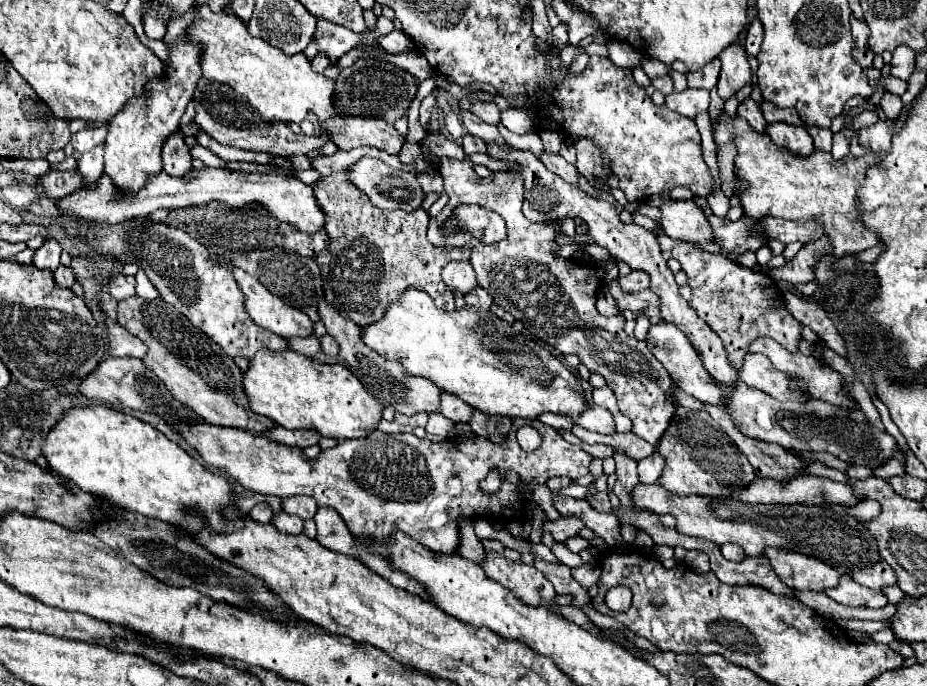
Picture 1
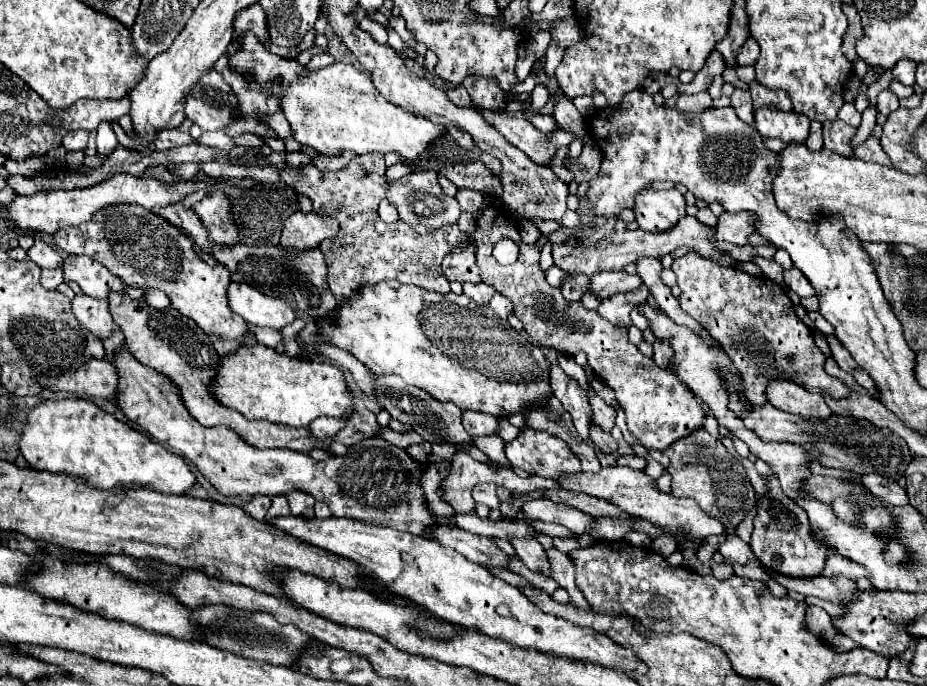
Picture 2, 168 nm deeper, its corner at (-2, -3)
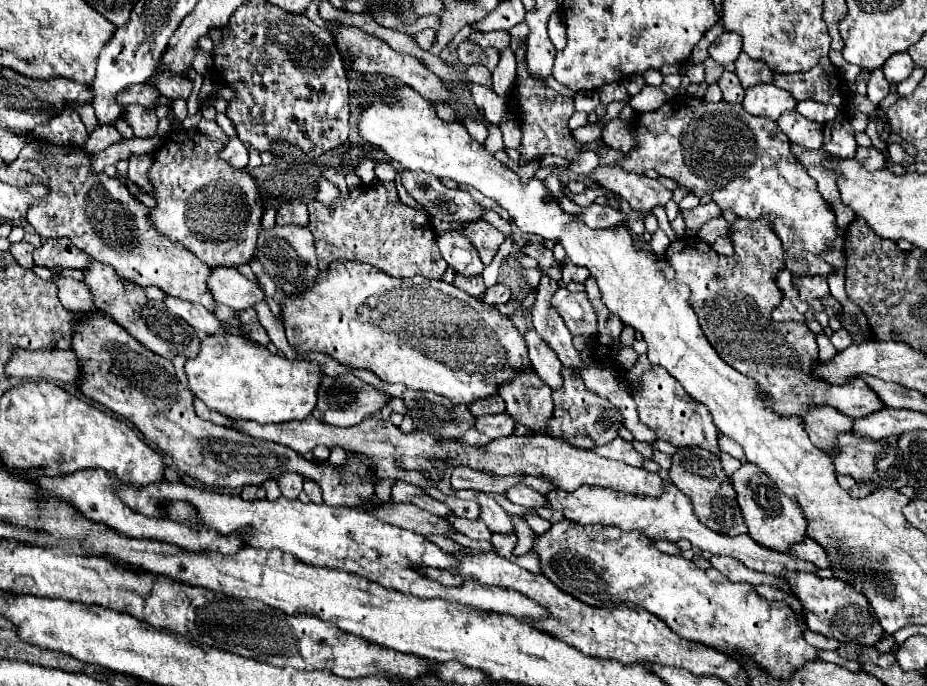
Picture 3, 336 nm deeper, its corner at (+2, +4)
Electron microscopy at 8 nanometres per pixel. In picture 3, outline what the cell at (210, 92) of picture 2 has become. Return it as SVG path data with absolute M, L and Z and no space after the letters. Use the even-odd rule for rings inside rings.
M162 72L160 76L156 76L152 80L152 84L160 90L162 96L166 96L168 100L174 100L174 98L184 98L188 100L190 92L192 92L192 82L188 78L182 78L182 76L172 76L168 72Z

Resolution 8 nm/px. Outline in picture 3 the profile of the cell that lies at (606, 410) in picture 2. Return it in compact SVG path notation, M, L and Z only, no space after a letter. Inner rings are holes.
M544 274L536 290L536 304L532 308L534 328L540 334L540 338L544 338L550 344L550 348L556 350L564 366L572 366L574 362L582 364L578 350L572 346L572 334L568 332L562 318L550 304L556 288L558 288L558 282Z

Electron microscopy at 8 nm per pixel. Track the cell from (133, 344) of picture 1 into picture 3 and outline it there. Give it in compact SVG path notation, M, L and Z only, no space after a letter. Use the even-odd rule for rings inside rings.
M58 274L54 278L54 284L58 288L58 298L66 310L70 310L74 314L84 314L84 312L96 308L92 304L92 296L90 296L88 288L84 286L84 282L76 282L72 278L64 278Z

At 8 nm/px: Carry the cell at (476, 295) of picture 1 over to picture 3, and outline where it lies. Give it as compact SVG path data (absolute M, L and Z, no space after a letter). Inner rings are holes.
M456 274L454 276L454 286L464 290L466 294L470 296L478 296L482 294L486 288L484 288L484 282L482 282L482 276L462 276L462 274Z

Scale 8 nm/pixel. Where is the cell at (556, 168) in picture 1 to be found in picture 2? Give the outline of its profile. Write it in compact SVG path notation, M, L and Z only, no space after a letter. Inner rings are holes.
M482 111L484 117L490 119L490 123L520 151L524 151L534 163L538 165L550 165L552 157L556 157L558 149L564 143L570 143L574 137L566 131L550 131L542 133L532 123L524 119L522 113L516 113L514 117L508 117L504 113L490 113Z

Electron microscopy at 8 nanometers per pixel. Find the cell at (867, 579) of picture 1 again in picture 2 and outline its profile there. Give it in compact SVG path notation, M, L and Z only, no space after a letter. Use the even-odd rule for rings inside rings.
M838 553L830 555L828 561L826 561L826 567L824 567L824 575L844 575L852 581L858 581L860 577L866 577L866 569L862 565L858 565L856 561L848 559L848 557L842 557Z

